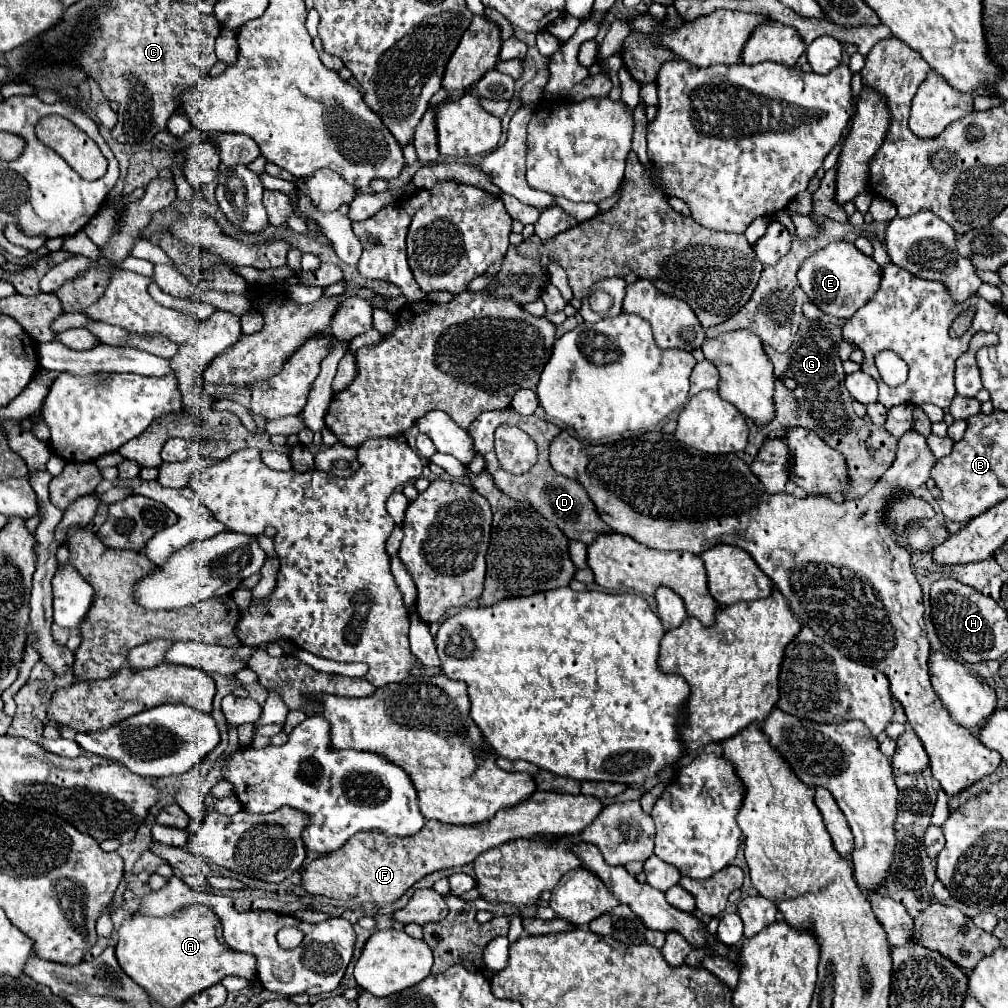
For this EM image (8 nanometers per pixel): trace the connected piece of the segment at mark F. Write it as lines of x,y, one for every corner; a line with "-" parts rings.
535,791
517,807
503,809
495,815
495,819
475,827
449,827
437,821
427,821
415,837
359,833
353,835
339,851
311,861
303,871
301,885
309,895
323,895
339,901
393,903
425,875
473,863
473,859
483,851
507,841
531,835
577,835
595,821
601,809
603,803
597,797

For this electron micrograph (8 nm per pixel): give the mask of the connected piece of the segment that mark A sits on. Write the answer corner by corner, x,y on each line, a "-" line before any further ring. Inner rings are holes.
191,905
169,917
131,915
119,929
115,955
121,969
143,987
151,999
163,1007
179,1007
191,995
219,983
227,975
239,975
253,981
257,975
255,957
231,951
217,939
219,917
205,905

